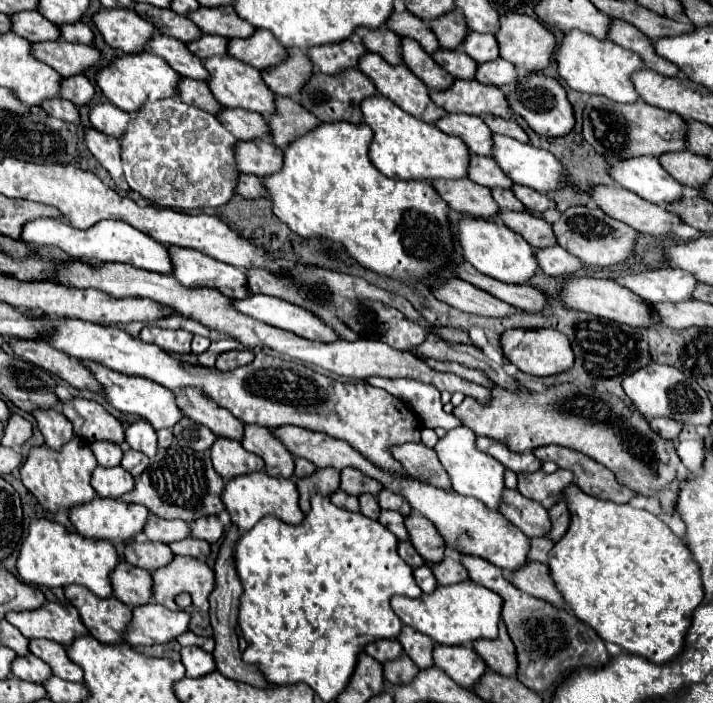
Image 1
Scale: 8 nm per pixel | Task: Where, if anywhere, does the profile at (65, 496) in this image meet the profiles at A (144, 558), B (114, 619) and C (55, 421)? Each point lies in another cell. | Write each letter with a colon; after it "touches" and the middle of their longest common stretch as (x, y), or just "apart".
A: apart
B: apart
C: touches (61, 446)

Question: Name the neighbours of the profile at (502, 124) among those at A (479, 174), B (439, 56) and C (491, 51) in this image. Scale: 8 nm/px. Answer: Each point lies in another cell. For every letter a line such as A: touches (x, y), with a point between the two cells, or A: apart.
A: apart
B: apart
C: apart

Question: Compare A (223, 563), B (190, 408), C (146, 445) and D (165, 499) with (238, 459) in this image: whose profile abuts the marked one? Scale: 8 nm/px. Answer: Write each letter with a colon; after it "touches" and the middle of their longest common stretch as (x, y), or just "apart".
A: apart
B: touches (229, 437)
C: apart
D: touches (213, 467)

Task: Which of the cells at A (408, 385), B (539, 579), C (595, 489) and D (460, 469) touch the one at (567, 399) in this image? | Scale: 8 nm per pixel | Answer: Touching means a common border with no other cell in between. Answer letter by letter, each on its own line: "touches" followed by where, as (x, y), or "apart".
A: touches (458, 418)
B: apart
C: touches (591, 459)
D: touches (471, 430)

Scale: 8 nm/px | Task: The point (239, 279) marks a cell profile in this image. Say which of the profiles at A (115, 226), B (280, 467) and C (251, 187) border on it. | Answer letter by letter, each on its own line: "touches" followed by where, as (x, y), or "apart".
A: touches (170, 260)
B: apart
C: apart

